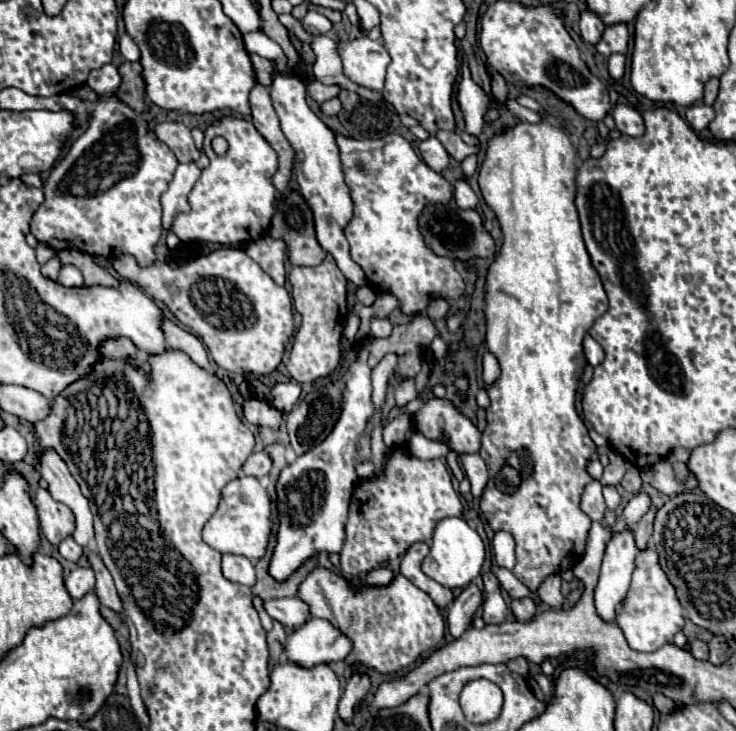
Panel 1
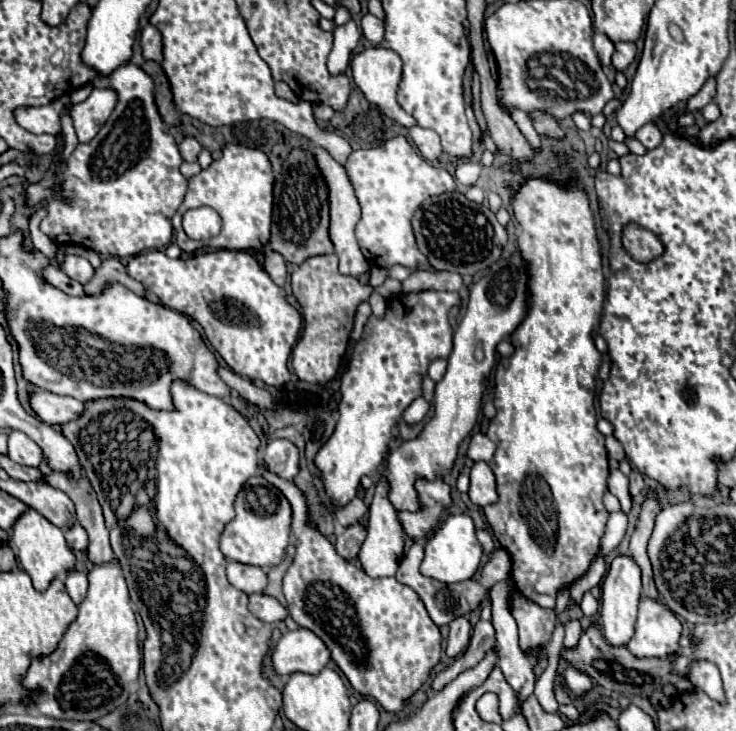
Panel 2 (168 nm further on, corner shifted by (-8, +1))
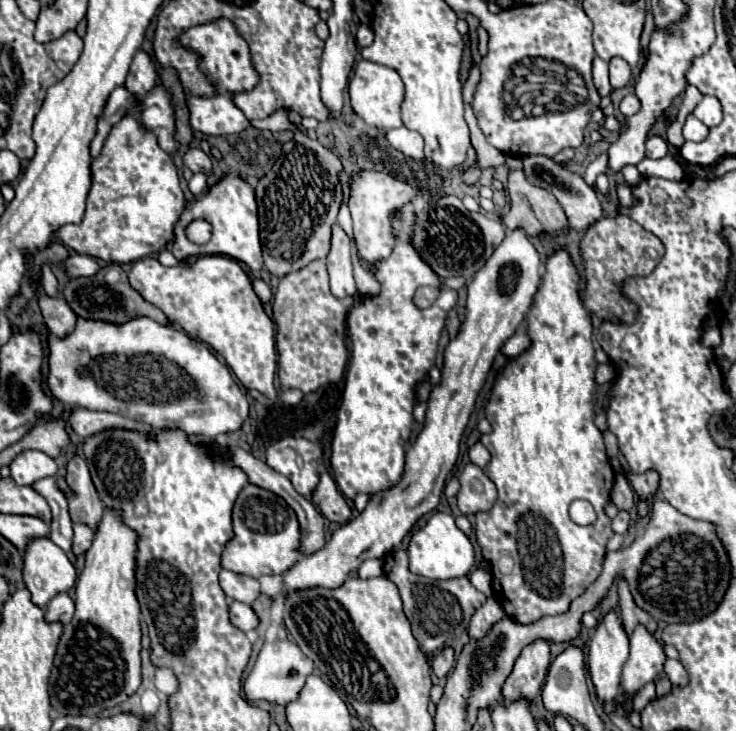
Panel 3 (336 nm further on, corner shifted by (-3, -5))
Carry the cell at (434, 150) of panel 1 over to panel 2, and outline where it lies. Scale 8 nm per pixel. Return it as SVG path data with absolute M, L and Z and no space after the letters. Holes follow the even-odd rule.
M411 126L409 128L409 140L413 142L413 146L419 150L419 154L429 160L429 162L437 162L437 158L441 156L441 142L437 132L421 128L421 126Z

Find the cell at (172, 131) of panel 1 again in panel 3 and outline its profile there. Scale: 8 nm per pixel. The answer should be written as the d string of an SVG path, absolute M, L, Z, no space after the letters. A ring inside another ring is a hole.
M190 148L184 154L184 166L188 166L192 172L212 172L212 162L210 156L206 152L202 152L200 148Z

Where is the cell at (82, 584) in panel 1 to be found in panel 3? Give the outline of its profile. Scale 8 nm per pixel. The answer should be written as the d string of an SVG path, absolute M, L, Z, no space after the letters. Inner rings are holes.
M68 592L56 594L48 602L48 606L46 606L46 618L48 618L48 622L58 620L62 624L68 624L72 620L72 616L74 616L74 600L70 598Z

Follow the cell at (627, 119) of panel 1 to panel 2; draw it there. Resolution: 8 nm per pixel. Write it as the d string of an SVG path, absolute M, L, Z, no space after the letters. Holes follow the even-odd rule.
M645 124L643 128L637 130L637 140L647 148L647 150L653 150L661 144L663 140L663 134L661 130L655 126L655 124Z

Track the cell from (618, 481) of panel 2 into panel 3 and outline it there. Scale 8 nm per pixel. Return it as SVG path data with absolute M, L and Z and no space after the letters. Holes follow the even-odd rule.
M620 510L616 514L616 518L612 520L612 530L618 534L624 534L628 530L628 526L630 526L630 514L626 510Z

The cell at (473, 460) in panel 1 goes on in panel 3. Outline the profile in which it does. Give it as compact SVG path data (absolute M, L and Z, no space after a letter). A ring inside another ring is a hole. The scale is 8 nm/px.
M468 464L460 474L460 492L458 492L458 508L464 514L478 512L478 504L494 504L496 502L496 486L476 464Z

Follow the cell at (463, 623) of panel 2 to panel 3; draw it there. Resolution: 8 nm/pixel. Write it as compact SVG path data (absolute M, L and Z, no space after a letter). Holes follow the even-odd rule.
M444 646L444 650L440 652L440 654L436 654L436 660L434 660L436 664L432 664L432 670L434 670L434 674L438 676L438 678L444 678L450 670L452 670L452 666L454 666L454 648L452 646Z

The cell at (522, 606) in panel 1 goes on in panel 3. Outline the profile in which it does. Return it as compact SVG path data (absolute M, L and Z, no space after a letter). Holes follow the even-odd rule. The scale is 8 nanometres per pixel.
M538 638L532 644L528 644L514 662L514 668L502 686L504 702L512 702L518 696L524 696L532 702L544 684L548 666L550 646L546 640Z

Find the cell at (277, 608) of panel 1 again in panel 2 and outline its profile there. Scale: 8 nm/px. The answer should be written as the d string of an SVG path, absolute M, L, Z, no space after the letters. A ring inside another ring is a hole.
M267 594L249 596L249 612L253 612L253 616L269 624L275 624L287 616L287 608Z

